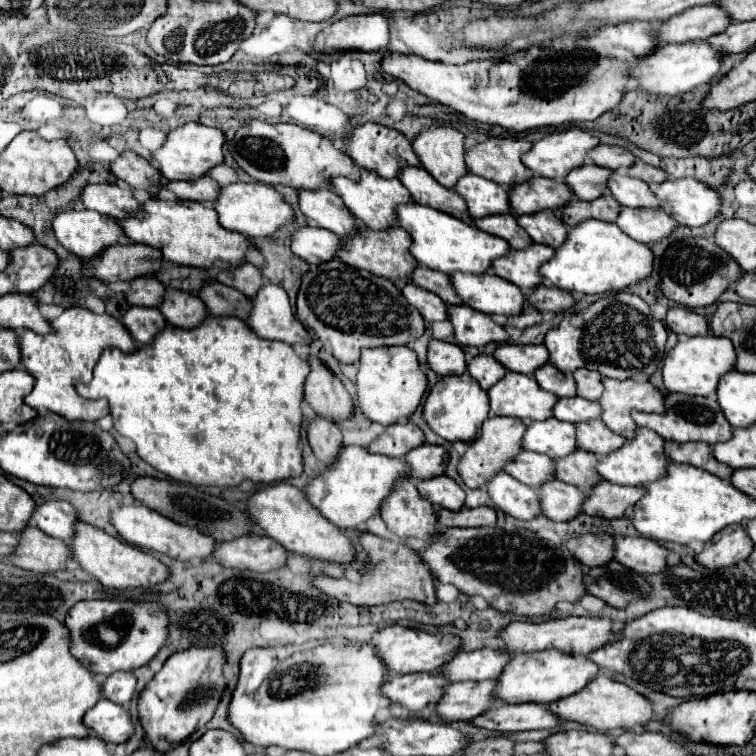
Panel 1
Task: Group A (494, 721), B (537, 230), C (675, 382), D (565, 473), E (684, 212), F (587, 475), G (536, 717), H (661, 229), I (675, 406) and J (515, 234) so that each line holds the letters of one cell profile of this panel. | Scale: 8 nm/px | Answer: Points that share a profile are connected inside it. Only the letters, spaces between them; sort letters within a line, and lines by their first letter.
A G
B
C
D F
E
H
I
J

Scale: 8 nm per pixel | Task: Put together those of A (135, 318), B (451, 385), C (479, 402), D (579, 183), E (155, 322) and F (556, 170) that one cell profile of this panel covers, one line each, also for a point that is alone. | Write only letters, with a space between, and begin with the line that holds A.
A E
B C
D
F

